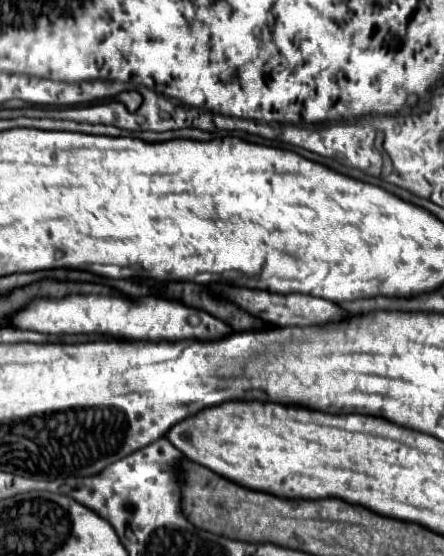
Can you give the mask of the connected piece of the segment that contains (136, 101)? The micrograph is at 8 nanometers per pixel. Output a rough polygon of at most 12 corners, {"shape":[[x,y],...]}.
{"shape":[[136,90],[118,94],[116,100],[126,104],[130,112],[142,104],[142,94]]}

